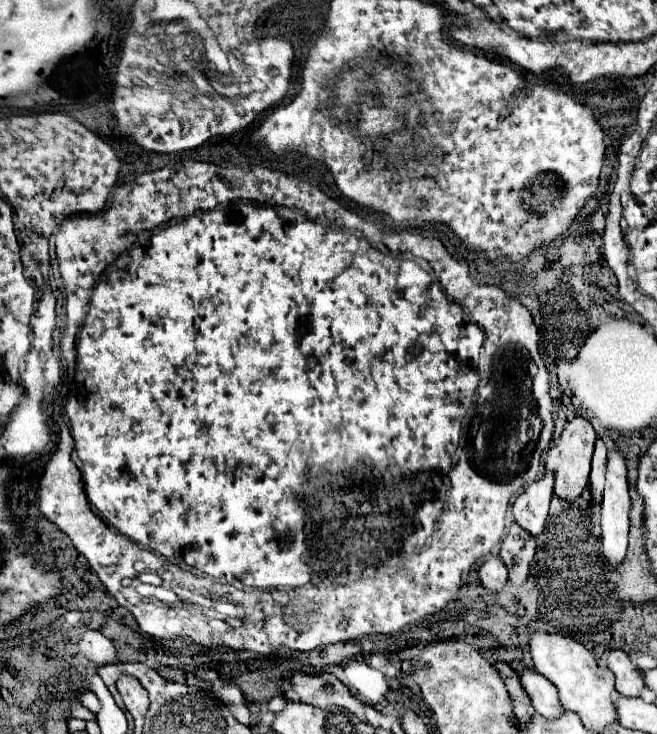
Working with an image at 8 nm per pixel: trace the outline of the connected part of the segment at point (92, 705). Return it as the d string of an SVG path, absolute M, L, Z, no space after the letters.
M84 692L84 694L80 694L80 702L82 702L92 714L98 714L98 712L100 712L100 700L96 698L94 692Z

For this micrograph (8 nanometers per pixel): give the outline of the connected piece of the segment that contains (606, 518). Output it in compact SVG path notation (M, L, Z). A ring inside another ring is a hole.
M618 452L608 456L608 472L606 472L606 488L602 500L602 554L616 568L624 556L628 546L628 512L630 512L630 494L626 480L626 464Z

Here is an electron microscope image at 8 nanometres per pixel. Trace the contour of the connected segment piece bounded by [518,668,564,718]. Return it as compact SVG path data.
M520 670L520 680L522 680L522 686L526 688L528 696L532 698L532 704L536 708L536 712L544 718L556 718L560 716L560 712L564 710L560 700L558 700L558 692L556 692L556 686L552 682L548 682L544 676L540 676L538 672L534 670Z

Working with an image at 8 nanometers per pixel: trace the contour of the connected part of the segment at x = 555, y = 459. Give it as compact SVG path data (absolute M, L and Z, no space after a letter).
M574 418L572 422L566 424L562 436L546 452L544 464L546 464L546 470L550 470L552 476L554 476L554 496L558 496L560 500L572 502L586 488L588 474L590 474L592 452L594 452L594 442L596 442L596 434L594 434L592 424L584 418Z

